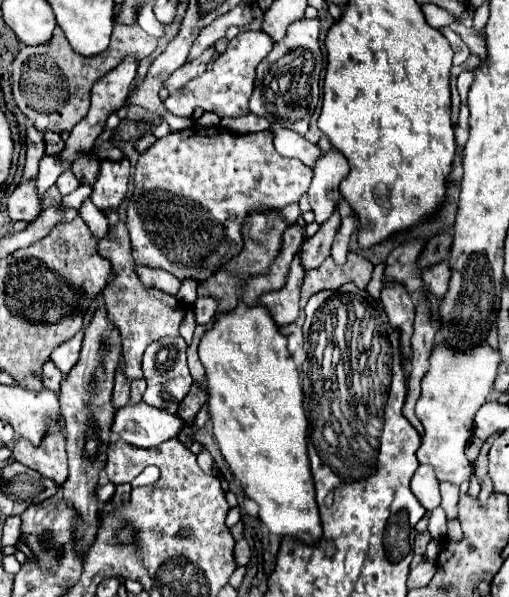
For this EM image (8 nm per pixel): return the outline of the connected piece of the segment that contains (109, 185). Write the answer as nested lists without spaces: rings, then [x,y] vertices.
[[[123,158],[119,162],[113,160],[101,160],[101,172],[93,186],[91,202],[99,210],[117,208],[127,192],[127,180],[129,180],[129,160]]]

